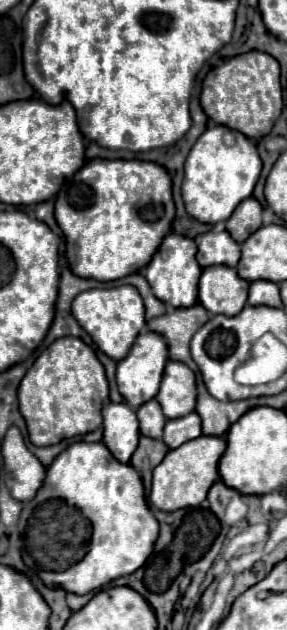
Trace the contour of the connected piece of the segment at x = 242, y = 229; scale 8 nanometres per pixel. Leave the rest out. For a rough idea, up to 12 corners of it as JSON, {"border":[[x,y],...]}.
{"border":[[250,196],[234,210],[226,230],[244,242],[262,226],[262,206]]}

